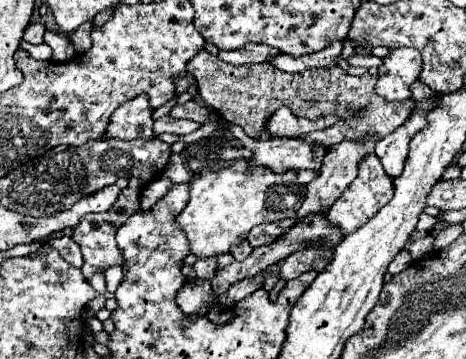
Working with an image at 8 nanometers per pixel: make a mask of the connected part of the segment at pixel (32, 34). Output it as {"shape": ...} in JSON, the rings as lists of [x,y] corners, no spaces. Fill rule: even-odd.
{"shape":[[[29,24],[25,30],[23,40],[29,44],[41,44],[43,42],[43,34],[45,34],[45,26],[43,24]]]}

